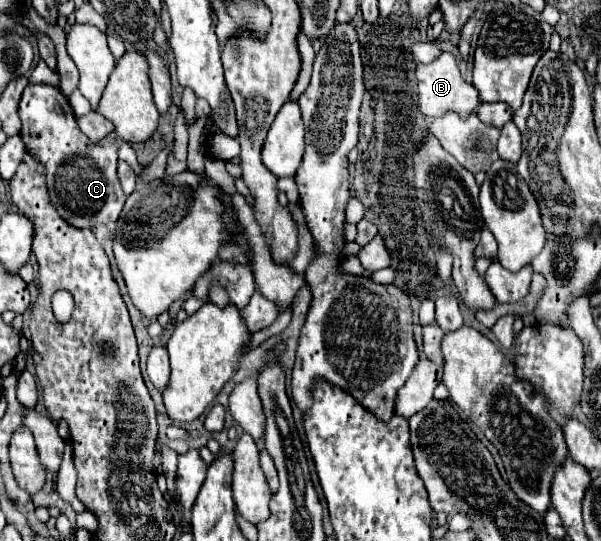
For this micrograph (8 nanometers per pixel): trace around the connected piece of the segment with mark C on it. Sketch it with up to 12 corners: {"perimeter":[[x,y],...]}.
{"perimeter":[[29,83],[21,139],[77,229],[117,221],[117,147],[89,141],[61,89]]}

